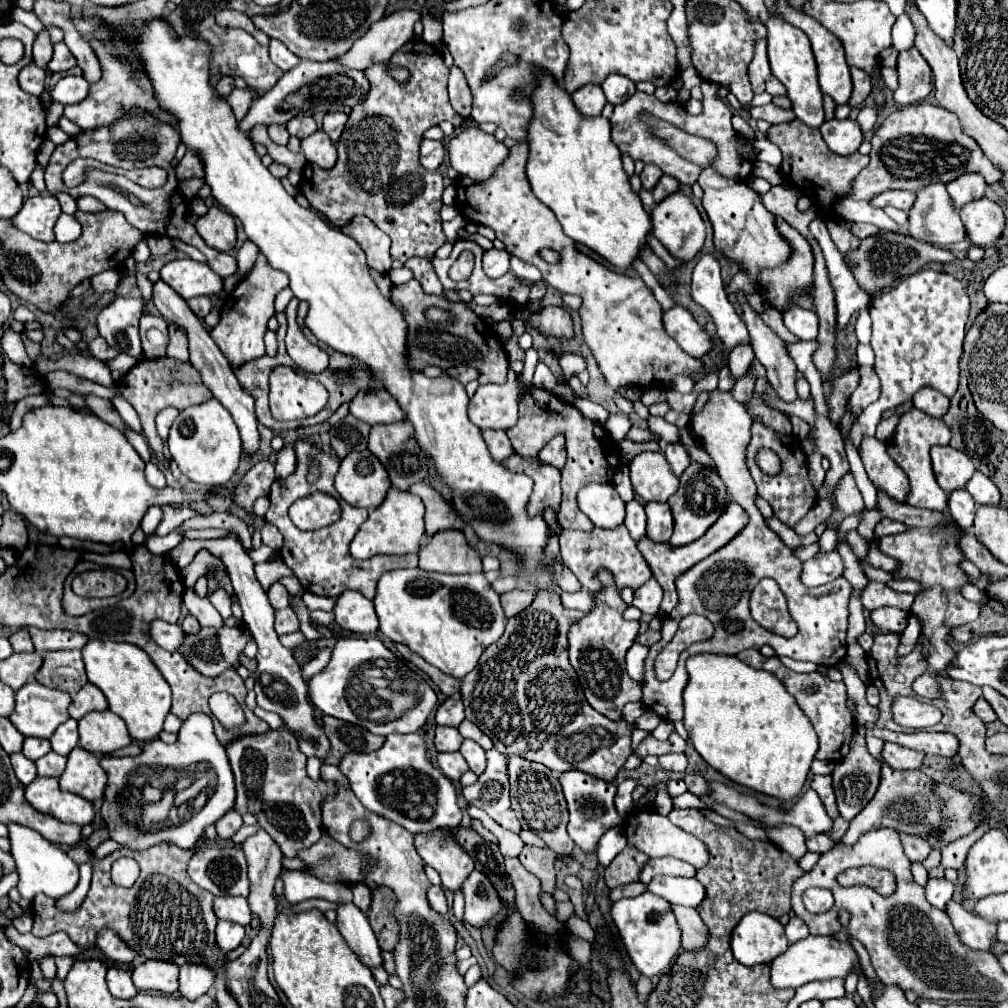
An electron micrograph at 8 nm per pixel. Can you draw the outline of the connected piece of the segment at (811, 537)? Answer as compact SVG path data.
M766 518L766 524L772 528L772 532L776 532L782 541L789 548L796 548L798 546L810 545L819 540L819 537L814 532L807 534L807 536L798 536L794 530L788 526L784 526L780 520L776 518Z

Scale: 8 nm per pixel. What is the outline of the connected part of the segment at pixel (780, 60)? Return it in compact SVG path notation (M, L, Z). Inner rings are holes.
M772 16L766 22L768 28L768 60L770 60L770 70L772 74L784 84L786 96L792 102L792 112L796 114L798 120L812 128L820 128L824 122L824 110L822 110L822 92L818 86L818 74L816 74L816 62L812 58L812 48L808 42L808 36L794 28L792 24L784 22L782 18Z

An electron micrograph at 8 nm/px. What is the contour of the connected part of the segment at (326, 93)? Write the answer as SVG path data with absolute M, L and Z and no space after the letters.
M300 60L296 68L284 72L284 76L276 82L276 86L268 94L252 102L248 116L240 122L240 128L244 132L250 132L254 124L286 124L290 118L318 104L336 104L336 106L352 108L366 98L368 88L370 88L370 82L362 70L346 68L334 60L328 60L328 62Z

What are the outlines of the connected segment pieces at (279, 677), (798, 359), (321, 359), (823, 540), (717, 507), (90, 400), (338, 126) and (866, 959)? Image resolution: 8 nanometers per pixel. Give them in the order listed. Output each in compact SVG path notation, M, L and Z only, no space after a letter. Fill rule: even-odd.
M228 532L228 536L219 539L184 539L168 553L168 558L172 560L176 568L182 570L192 562L195 554L203 548L226 564L228 576L230 576L232 586L234 586L234 592L236 592L236 596L240 600L240 606L244 610L244 624L252 632L254 640L258 642L258 654L256 654L258 670L254 674L254 678L256 678L254 692L256 692L258 706L268 710L268 712L276 712L284 720L286 728L290 732L294 732L294 736L298 740L298 748L304 756L314 756L314 758L324 762L330 754L330 740L324 734L324 730L320 728L320 722L316 722L316 712L314 712L314 706L308 700L308 686L302 678L300 664L296 662L292 650L284 648L278 640L278 634L274 630L274 608L272 608L266 592L262 590L262 586L258 584L258 580L254 576L252 558L244 550L236 532Z
M812 340L812 342L794 342L788 346L798 370L804 374L804 378L808 380L810 388L812 388L812 398L814 398L814 406L816 406L816 412L820 416L828 416L828 410L826 410L826 400L822 398L822 378L820 378L820 372L816 370L814 362L812 362L812 354L814 350L818 348L818 340Z
M292 298L288 308L286 308L286 316L288 316L288 334L286 334L286 350L290 354L290 358L294 360L294 364L304 370L304 372L312 372L318 374L322 370L326 370L328 366L328 354L306 340L304 332L300 330L298 322L296 322L296 312L298 312L298 298Z
M830 528L830 532L820 536L820 552L832 552L836 550L836 532Z
M692 462L680 476L678 492L670 496L670 508L672 508L672 516L674 516L674 534L670 538L670 544L684 546L684 544L690 544L690 542L698 540L700 536L704 536L706 530L720 518L720 514L730 504L730 500L732 500L732 496L726 490L718 472L714 468Z
M88 394L88 396L84 396L84 402L86 402L86 406L88 406L98 418L102 418L104 422L116 426L118 430L124 430L124 428L126 428L126 424L124 424L122 418L118 416L118 412L116 412L116 408L112 406L110 400L104 400L104 398L98 398L98 396Z
M328 112L328 114L324 116L324 122L322 122L324 126L322 126L322 130L332 138L332 142L336 142L336 140L340 138L346 120L348 120L348 116L346 116L344 112Z
M849 936L850 943L859 955L860 964L864 974L872 980L878 981L877 975L871 965L870 957L867 950L860 942Z

